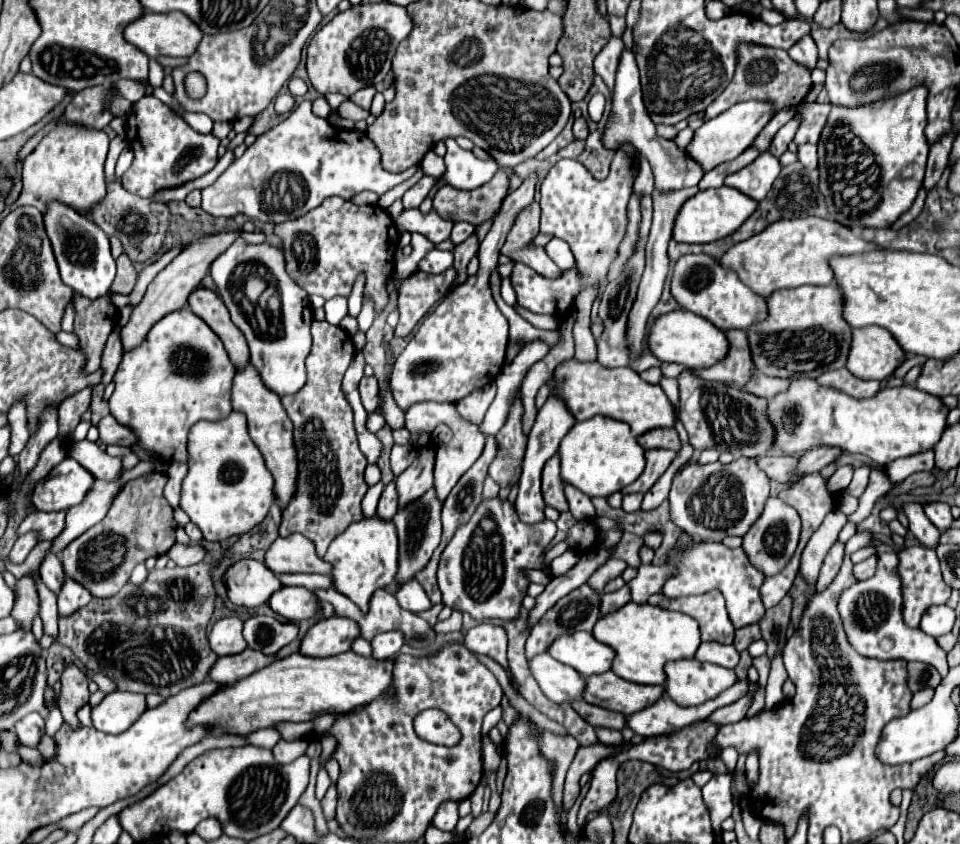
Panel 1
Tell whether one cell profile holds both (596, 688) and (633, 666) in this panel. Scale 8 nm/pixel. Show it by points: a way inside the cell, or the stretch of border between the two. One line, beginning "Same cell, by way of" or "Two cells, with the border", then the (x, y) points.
Two cells, with the border (611, 670), (613, 670), (619, 677), (622, 677), (624, 680), (631, 681), (631, 683), (638, 683), (639, 685), (643, 684), (652, 686), (664, 686)

